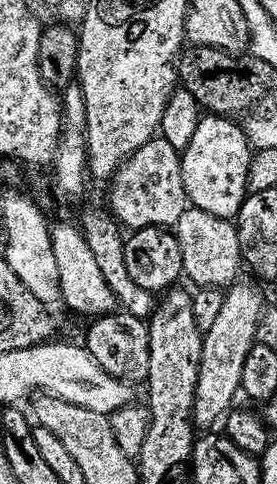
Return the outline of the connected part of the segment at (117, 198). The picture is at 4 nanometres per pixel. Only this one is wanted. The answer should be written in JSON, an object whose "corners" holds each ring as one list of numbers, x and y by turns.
{"corners":[[154,136,116,167,110,178,112,191,106,206,121,227,129,226,132,232,147,226,175,227,178,216,190,205,182,184,180,155,181,151,176,150,170,140]]}

